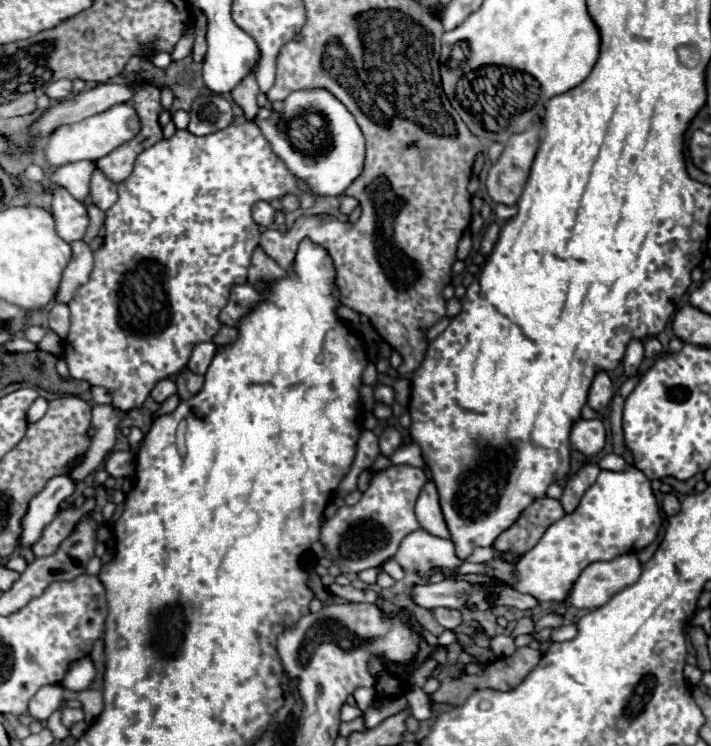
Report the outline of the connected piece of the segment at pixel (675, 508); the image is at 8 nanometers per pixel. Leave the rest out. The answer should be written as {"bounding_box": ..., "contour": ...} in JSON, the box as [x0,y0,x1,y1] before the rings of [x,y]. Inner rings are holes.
{"bounding_box":[662,494,680,516],"contour":[[[666,494],[662,500],[662,510],[666,512],[666,516],[674,516],[680,512],[680,502],[674,494]]]}

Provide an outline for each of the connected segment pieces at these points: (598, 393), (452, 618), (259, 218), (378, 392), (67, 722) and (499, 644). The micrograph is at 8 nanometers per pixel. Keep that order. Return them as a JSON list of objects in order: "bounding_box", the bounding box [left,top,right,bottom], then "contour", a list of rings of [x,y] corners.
[{"bounding_box":[588,372,614,412],"contour":[[[598,372],[592,386],[590,386],[590,394],[588,394],[588,406],[596,412],[602,412],[610,400],[614,396],[614,388],[612,388],[612,380],[606,372]]]},{"bounding_box":[434,608,464,630],"contour":[[[436,608],[434,610],[434,618],[438,624],[442,624],[446,630],[456,630],[464,618],[460,614],[460,610],[452,610],[452,608]]]},{"bounding_box":[252,202,274,228],"contour":[[[256,202],[252,206],[252,218],[256,220],[256,224],[268,228],[274,222],[274,208],[268,202]]]},{"bounding_box":[374,384,394,406],"contour":[[[378,384],[374,388],[374,396],[376,396],[376,400],[380,400],[380,402],[384,402],[388,406],[394,402],[394,390],[390,386],[384,386],[384,384]]]},{"bounding_box":[62,708,84,728],"contour":[[[64,708],[64,710],[62,710],[62,724],[64,724],[66,728],[70,728],[72,724],[76,724],[76,722],[80,722],[80,720],[84,720],[82,708]]]},{"bounding_box":[490,634,516,658],"contour":[[[502,634],[502,636],[494,636],[494,638],[490,638],[490,648],[492,648],[492,652],[494,652],[498,658],[512,656],[512,654],[516,652],[514,638],[508,636],[508,634]]]}]

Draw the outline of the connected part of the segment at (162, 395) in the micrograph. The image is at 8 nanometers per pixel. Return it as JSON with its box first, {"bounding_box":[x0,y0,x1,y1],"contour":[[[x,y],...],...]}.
{"bounding_box":[150,380,176,402],"contour":[[[160,380],[156,386],[154,386],[154,390],[150,392],[150,396],[156,400],[156,402],[164,402],[168,396],[172,396],[172,394],[176,394],[176,384],[172,382],[172,380]]]}

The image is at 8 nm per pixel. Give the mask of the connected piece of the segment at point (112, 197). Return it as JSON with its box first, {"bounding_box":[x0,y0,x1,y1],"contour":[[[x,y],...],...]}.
{"bounding_box":[90,168,118,210],"contour":[[[96,168],[94,174],[92,174],[92,180],[90,180],[90,196],[92,196],[94,204],[100,210],[108,210],[118,198],[116,192],[118,192],[118,184],[108,180],[104,176],[104,172],[100,168]]]}

